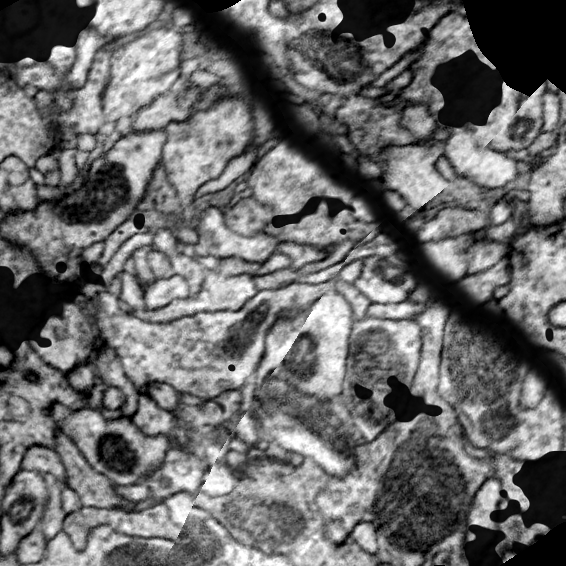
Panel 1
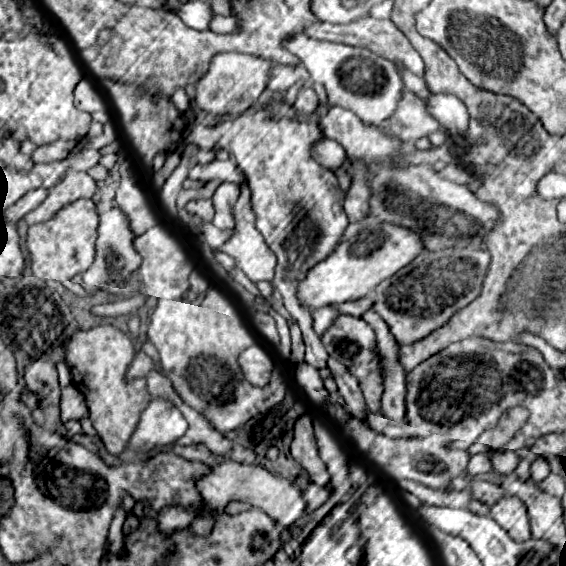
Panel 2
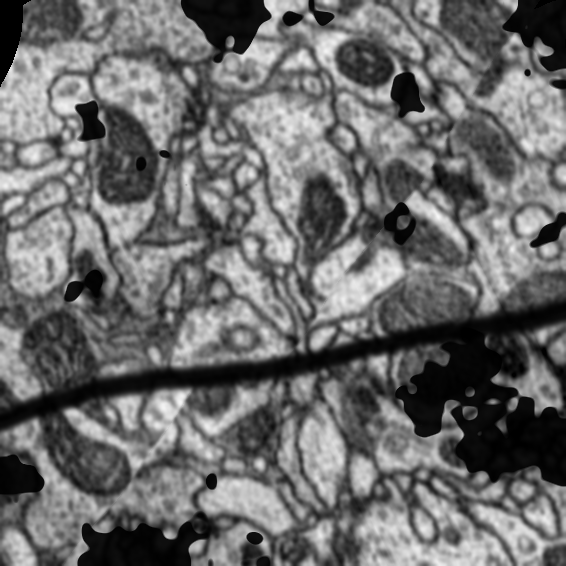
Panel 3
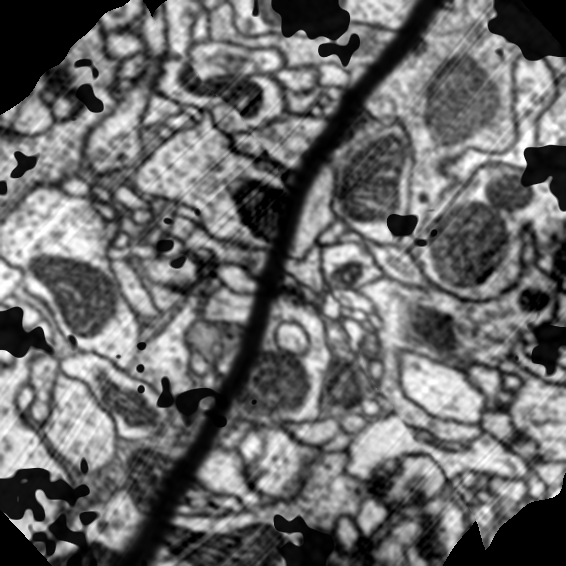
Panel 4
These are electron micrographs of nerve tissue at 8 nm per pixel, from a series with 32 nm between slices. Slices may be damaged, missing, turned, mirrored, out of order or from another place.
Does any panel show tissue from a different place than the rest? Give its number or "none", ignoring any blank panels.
none

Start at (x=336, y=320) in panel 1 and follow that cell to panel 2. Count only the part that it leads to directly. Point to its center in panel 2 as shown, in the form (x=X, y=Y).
(x=360, y=263)

